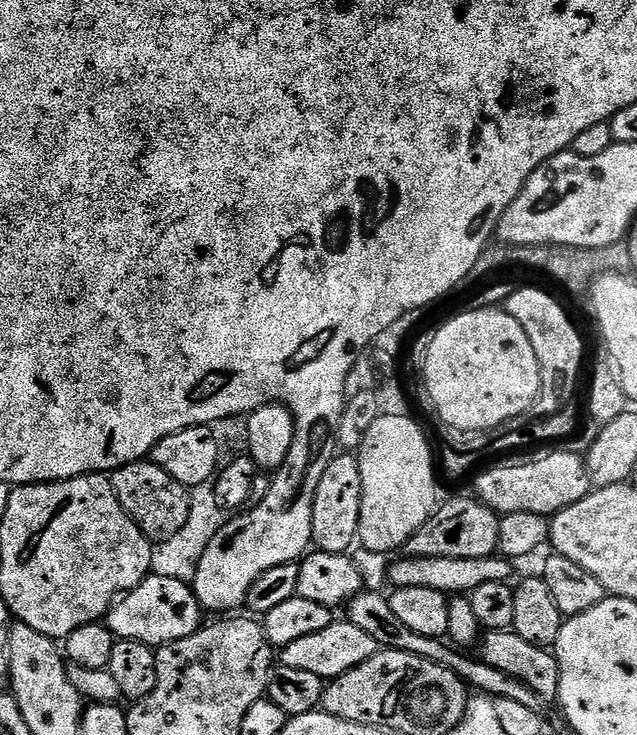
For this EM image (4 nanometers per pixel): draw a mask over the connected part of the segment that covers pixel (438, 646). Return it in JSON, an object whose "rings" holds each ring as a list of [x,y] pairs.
{"rings":[[[361,590],[351,600],[347,601],[348,616],[346,616],[346,620],[347,623],[366,630],[366,634],[370,634],[370,638],[374,638],[377,645],[384,648],[397,648],[403,652],[418,654],[430,662],[438,662],[438,666],[446,666],[446,670],[454,670],[454,674],[461,676],[469,689],[489,698],[514,698],[516,702],[522,702],[522,706],[530,706],[530,710],[538,713],[545,711],[545,697],[539,696],[529,684],[522,682],[516,676],[506,674],[500,668],[490,666],[483,658],[477,658],[475,655],[473,655],[474,657],[467,656],[464,653],[467,651],[461,650],[443,639],[435,640],[434,638],[426,638],[422,634],[414,634],[414,630],[410,630],[410,626],[404,625],[396,617],[394,610],[390,610],[390,602],[385,593],[368,591]]]}

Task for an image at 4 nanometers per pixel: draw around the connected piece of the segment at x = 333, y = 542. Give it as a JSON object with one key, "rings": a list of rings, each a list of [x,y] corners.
{"rings":[[[352,454],[333,455],[326,466],[322,478],[318,482],[318,490],[314,494],[314,518],[312,519],[312,542],[322,552],[349,551],[348,547],[357,543],[360,534],[360,515],[362,514],[362,470],[359,459]]]}

